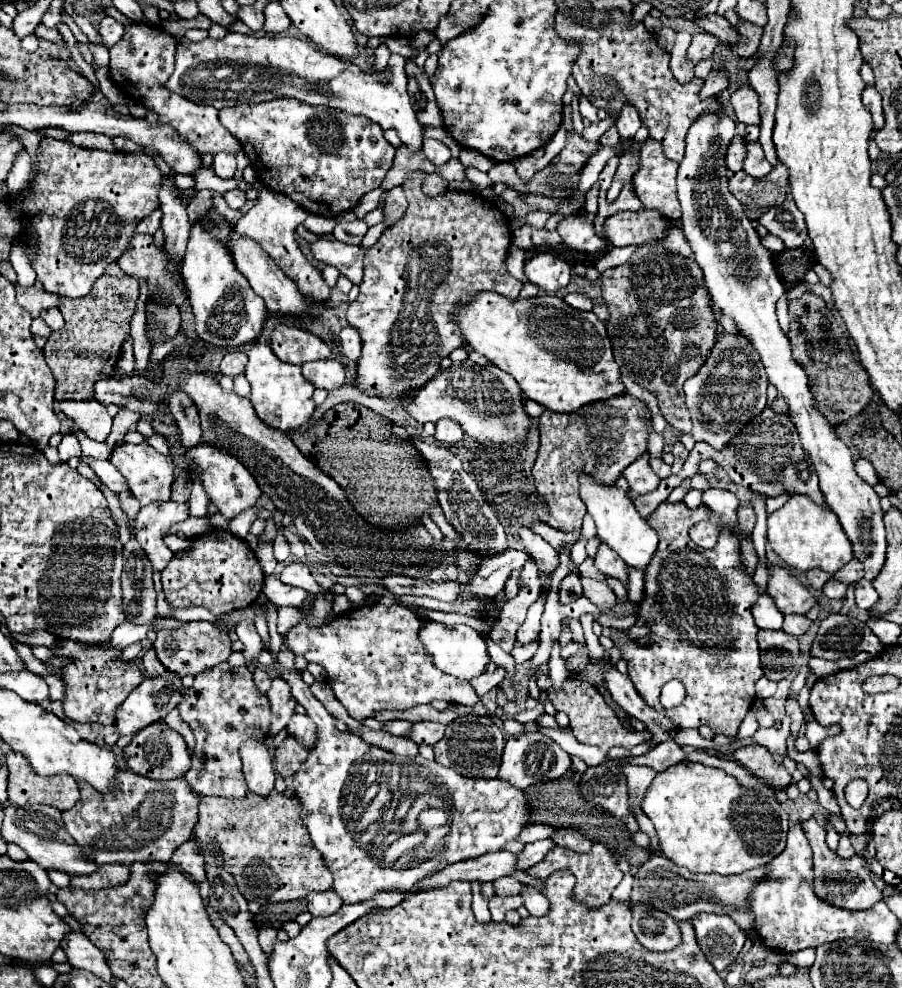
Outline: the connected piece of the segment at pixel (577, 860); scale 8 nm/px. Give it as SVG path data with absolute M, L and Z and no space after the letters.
M594 844L594 848L588 854L576 854L572 850L560 848L556 846L554 852L550 852L550 856L546 856L546 860L542 860L542 864L536 864L532 868L528 868L528 874L534 878L534 886L538 888L540 882L550 876L554 870L570 870L576 876L576 898L586 904L586 906L602 906L606 904L606 900L610 900L614 888L620 884L620 880L624 878L624 874L618 870L612 852L604 846L604 844Z

